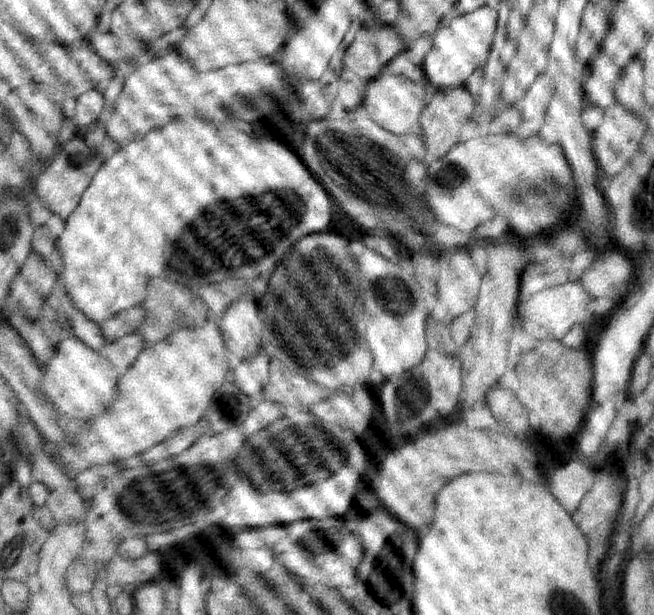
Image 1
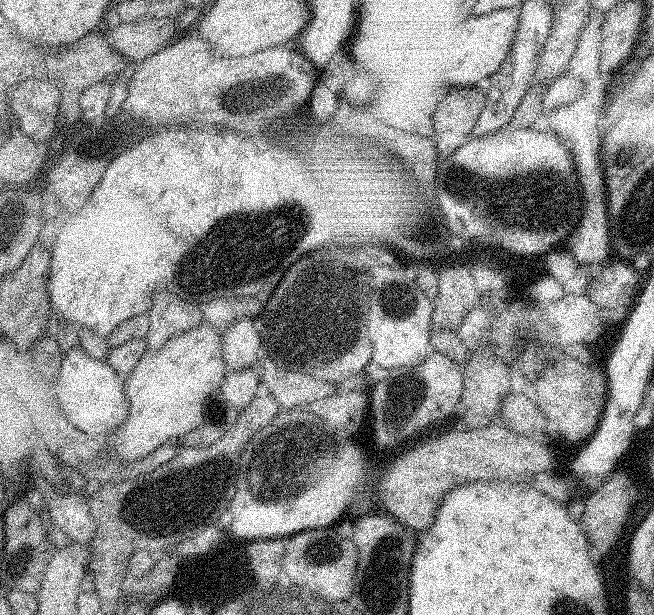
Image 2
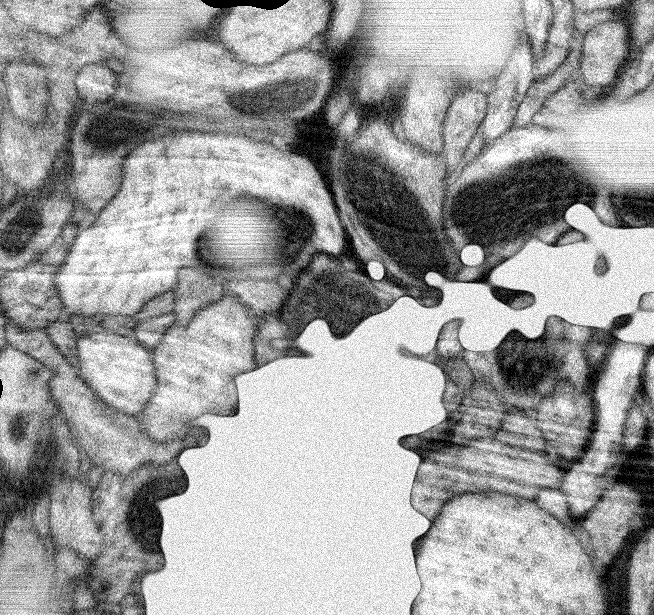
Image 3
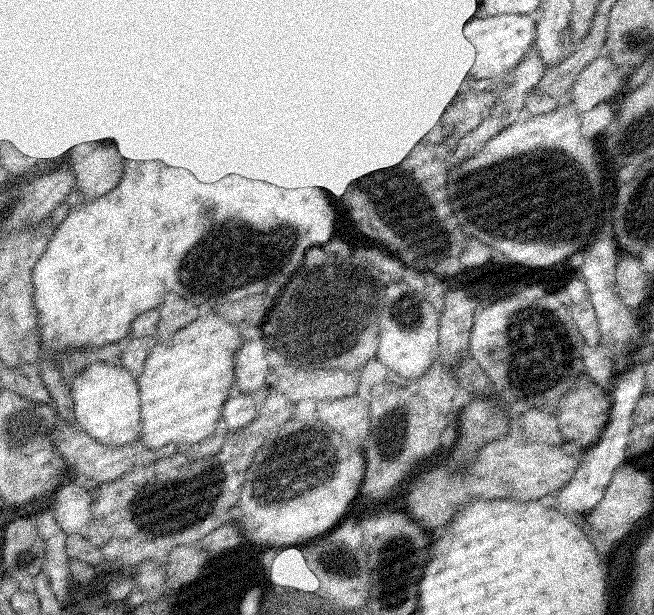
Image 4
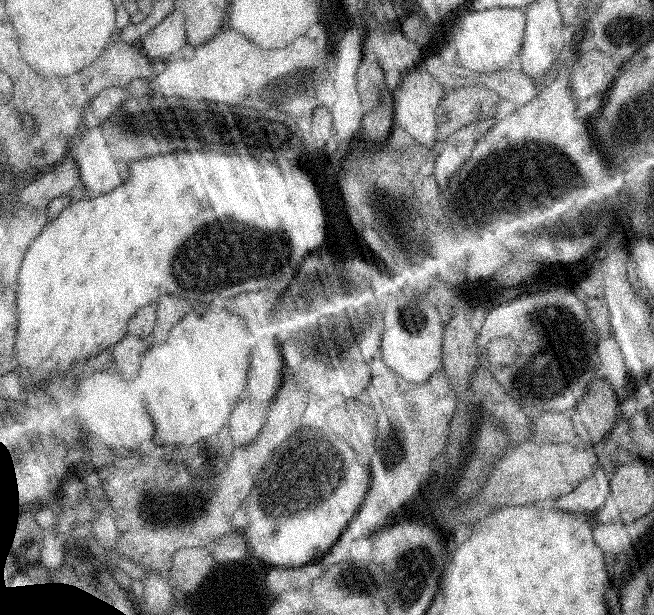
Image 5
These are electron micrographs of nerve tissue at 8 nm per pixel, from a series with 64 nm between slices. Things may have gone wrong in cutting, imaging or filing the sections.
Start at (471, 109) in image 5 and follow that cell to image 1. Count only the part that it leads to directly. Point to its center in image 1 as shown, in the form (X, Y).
(450, 109)

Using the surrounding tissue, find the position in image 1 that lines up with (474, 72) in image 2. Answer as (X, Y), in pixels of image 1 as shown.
(463, 72)

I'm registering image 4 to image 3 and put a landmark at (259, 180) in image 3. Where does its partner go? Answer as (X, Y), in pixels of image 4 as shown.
(248, 195)

